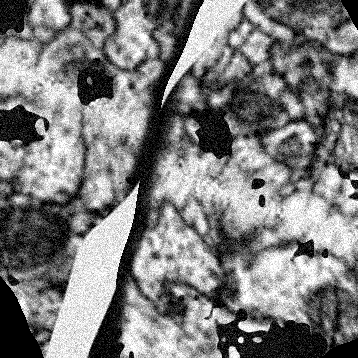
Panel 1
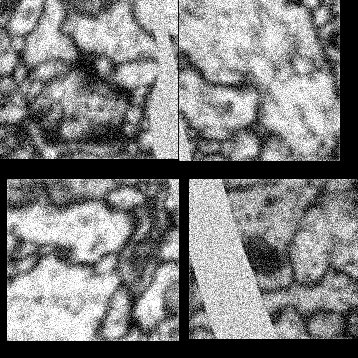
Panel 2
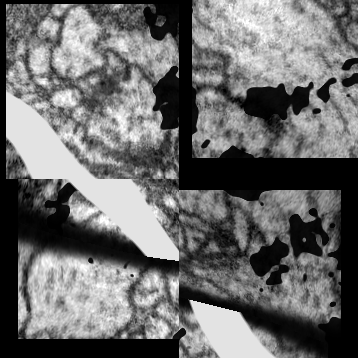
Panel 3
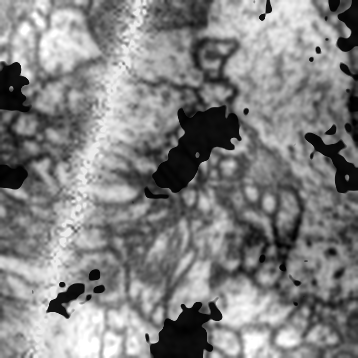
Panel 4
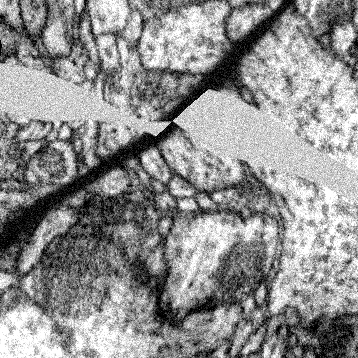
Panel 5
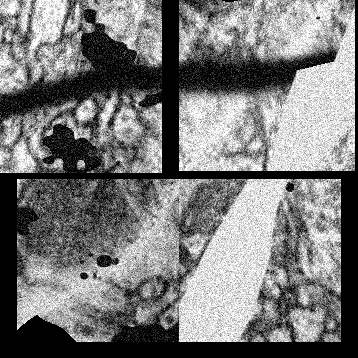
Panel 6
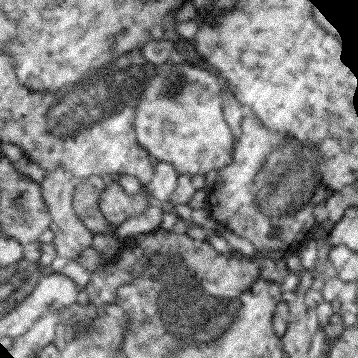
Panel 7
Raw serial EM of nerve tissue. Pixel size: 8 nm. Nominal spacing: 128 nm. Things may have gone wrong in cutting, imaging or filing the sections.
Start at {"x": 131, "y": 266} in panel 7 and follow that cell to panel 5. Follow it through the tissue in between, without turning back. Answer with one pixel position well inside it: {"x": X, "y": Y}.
{"x": 100, "y": 310}

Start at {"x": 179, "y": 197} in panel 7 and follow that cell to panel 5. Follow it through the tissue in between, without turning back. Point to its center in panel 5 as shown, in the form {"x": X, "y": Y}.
{"x": 182, "y": 188}

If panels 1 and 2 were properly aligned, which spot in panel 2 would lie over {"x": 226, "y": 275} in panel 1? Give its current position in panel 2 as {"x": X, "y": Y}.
{"x": 148, "y": 76}

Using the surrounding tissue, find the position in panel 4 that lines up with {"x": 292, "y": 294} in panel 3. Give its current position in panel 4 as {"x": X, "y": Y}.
{"x": 324, "y": 227}

